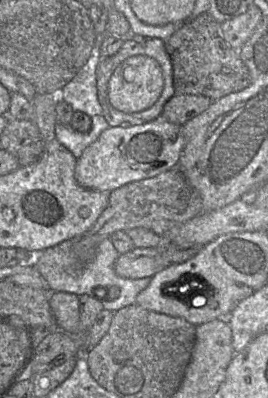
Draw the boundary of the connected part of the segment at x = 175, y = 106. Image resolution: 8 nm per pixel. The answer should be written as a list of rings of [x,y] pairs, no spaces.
[[[175,94],[163,108],[161,119],[183,125],[206,111],[213,101],[202,95]]]

